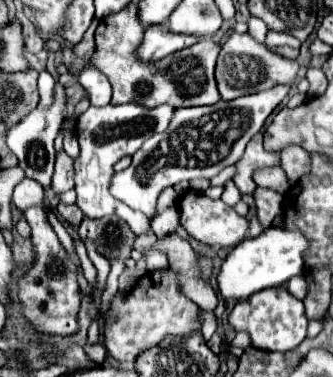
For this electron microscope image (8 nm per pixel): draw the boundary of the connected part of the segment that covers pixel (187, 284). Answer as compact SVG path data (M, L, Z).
M172 234L172 236L166 236L164 240L158 240L154 244L154 248L160 248L168 254L170 268L176 272L178 284L180 284L180 290L184 292L184 296L188 296L192 302L196 302L202 310L214 310L218 304L216 292L202 278L196 252L188 244L188 240L182 240L180 236Z

